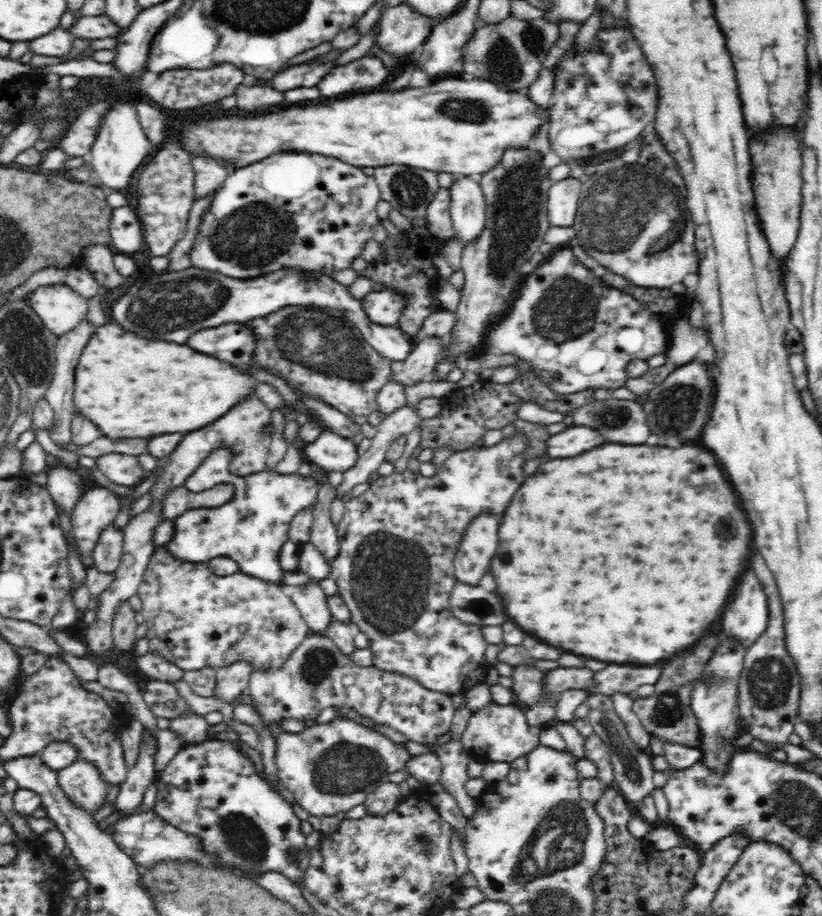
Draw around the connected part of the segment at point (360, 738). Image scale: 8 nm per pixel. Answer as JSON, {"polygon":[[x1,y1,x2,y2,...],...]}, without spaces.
{"polygon":[[338,717,326,724,308,723,299,733,283,731,275,736,275,745,278,778,308,814,319,817,341,816,340,812,363,804,372,790,389,781,388,776,392,772,406,772,406,762,411,756,404,745,396,744,390,737,374,728,364,727,356,717]]}

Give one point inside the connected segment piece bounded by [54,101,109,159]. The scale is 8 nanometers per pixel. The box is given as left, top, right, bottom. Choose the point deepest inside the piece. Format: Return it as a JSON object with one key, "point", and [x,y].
{"point":[78,139]}

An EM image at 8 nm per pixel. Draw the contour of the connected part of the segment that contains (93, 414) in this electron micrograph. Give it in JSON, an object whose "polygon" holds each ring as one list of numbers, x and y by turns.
{"polygon":[[106,324,106,326,100,326,94,336,90,338,88,346,84,348,82,352,82,358,78,362,78,368,76,368,76,384,74,384,74,404,78,408,80,415,84,415,84,418,92,420,92,423,102,431,103,436,110,438,152,438,152,436,160,436,160,434,174,434,174,432,192,432,196,428,204,428,208,426,212,420,216,420,216,416,220,416,220,412,224,412,224,408,228,408,233,405,232,400,238,401,248,393,253,393,256,388,256,379,254,376,244,373,242,370,238,370,236,366,224,362,224,360,218,360,214,356,206,356,206,354,200,354,196,350,192,350,190,346,186,344,172,344,172,342,162,342,162,340,144,340,142,336,136,336,120,326,114,326,114,324]]}

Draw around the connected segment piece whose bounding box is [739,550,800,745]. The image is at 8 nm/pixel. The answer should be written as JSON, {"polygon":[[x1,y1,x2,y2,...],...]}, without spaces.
{"polygon":[[754,550,752,554,752,570,756,576,760,576,760,582,764,586,764,592,768,596,768,608,770,618,766,631,759,640,750,648,747,648,744,668,739,676,739,710,744,717,748,732,762,740,772,744,788,743,788,736,793,733,794,720,798,714,798,698,800,698,799,678,795,674,795,668,785,652,785,632,783,631,784,615,782,612,780,592,777,591,776,580,773,574,768,572,768,566,762,556]]}

